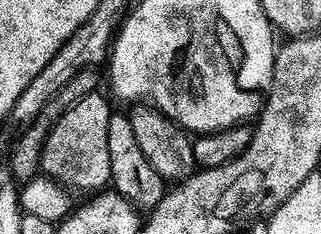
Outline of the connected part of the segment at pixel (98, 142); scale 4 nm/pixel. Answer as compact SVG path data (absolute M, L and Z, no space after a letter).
M95 92L76 100L54 122L46 143L42 146L41 173L67 187L87 186L98 192L110 182L110 157L108 156L108 120L112 113L111 99Z

